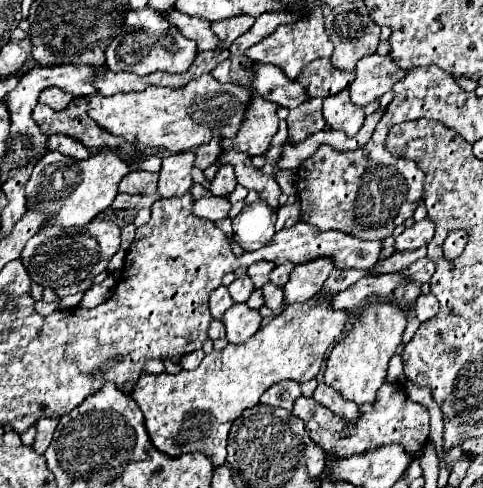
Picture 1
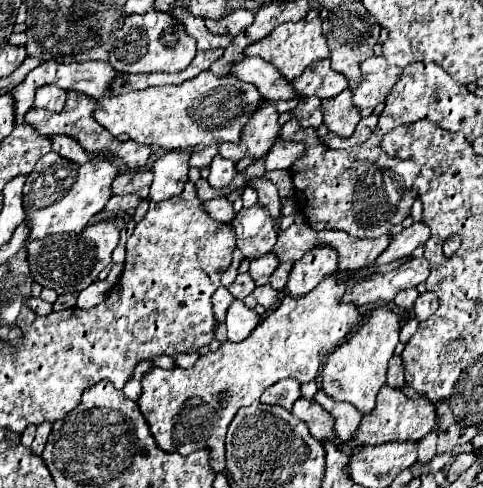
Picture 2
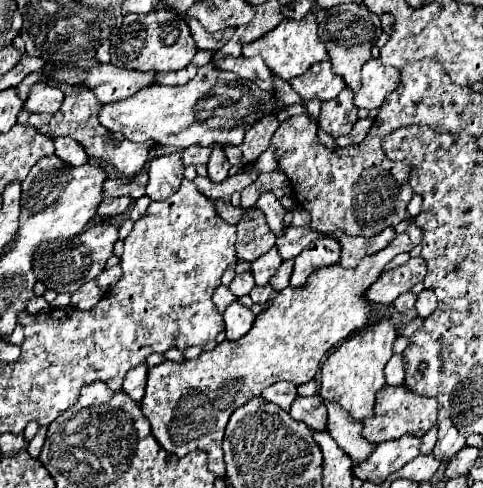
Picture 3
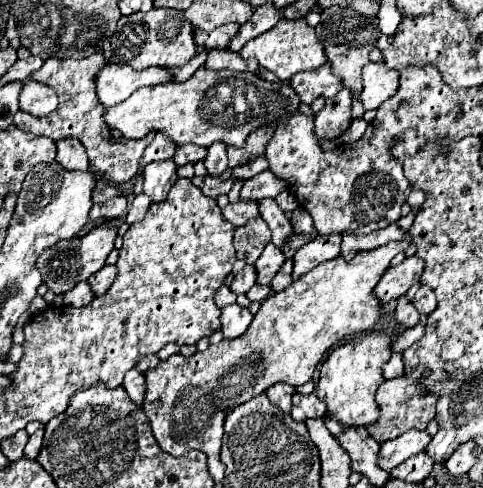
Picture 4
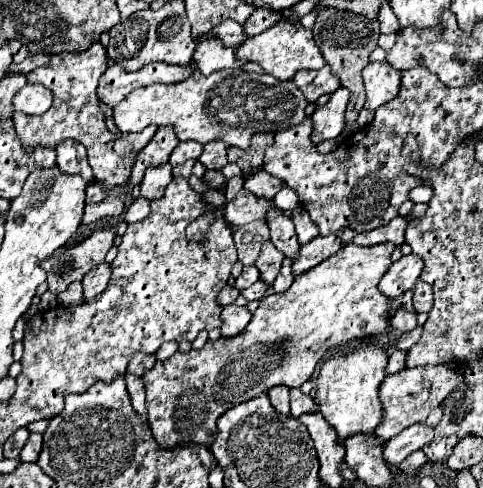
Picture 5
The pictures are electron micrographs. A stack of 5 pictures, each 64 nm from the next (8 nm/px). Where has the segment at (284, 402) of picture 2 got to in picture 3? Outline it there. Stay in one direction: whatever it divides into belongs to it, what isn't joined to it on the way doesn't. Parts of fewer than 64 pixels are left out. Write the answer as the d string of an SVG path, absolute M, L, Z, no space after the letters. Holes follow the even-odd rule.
M276 382L272 386L268 386L264 392L262 392L264 398L268 398L270 402L276 402L282 410L290 410L290 404L292 400L296 398L296 386L292 382Z

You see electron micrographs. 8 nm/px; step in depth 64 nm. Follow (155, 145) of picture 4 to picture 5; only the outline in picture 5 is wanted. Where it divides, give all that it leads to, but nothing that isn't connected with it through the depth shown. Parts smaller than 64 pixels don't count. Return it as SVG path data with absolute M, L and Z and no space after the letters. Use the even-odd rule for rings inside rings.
M158 128L158 132L154 134L154 138L148 142L148 146L138 154L134 166L132 166L132 176L128 178L128 182L124 184L124 188L134 188L140 184L144 170L148 166L160 166L168 162L170 152L176 148L180 140L176 140L176 134L172 132L172 128Z

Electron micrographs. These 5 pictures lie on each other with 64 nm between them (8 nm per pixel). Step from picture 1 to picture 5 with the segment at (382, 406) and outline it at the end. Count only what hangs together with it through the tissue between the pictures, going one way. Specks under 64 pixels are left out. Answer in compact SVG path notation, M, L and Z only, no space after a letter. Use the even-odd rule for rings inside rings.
M456 364L440 366L422 366L422 368L404 368L396 374L390 374L380 384L380 400L384 406L384 418L376 428L376 436L390 440L408 428L414 422L424 422L428 414L456 388L462 388L462 372ZM292 388L290 390L290 408L292 408L292 416L298 418L300 414L306 414L306 412L316 412L316 404L310 396L302 394L300 388Z

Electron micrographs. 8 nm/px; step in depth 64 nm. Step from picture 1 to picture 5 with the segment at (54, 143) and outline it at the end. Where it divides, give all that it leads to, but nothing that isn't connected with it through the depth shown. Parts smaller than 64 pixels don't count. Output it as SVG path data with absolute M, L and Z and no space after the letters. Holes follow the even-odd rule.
M66 140L56 148L56 164L64 174L78 174L92 182L92 168L86 160L86 148L76 140Z

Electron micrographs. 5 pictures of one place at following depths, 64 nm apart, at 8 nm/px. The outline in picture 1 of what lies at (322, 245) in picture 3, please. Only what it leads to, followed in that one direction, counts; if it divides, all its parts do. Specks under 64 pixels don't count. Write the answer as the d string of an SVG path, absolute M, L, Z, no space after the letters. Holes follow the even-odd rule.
M328 256L320 260L310 260L308 264L298 264L292 270L288 284L284 286L284 302L286 304L306 302L312 296L316 296L322 290L332 268L334 264L332 260L328 260Z

